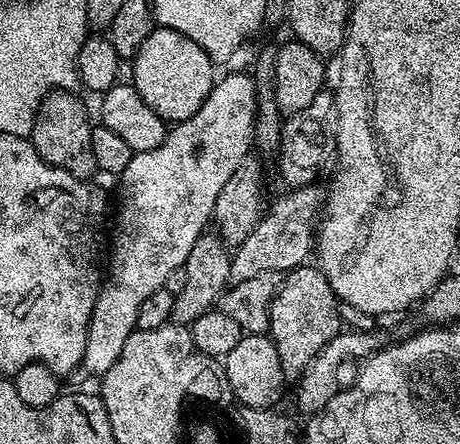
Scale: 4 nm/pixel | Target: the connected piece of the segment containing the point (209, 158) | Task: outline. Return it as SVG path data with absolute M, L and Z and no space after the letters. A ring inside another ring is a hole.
M252 74L225 75L222 79L220 76L195 117L176 124L166 134L159 149L138 151L131 157L131 161L127 161L127 169L123 169L119 176L121 212L117 215L117 232L113 235L113 268L110 271L108 268L108 282L102 286L95 303L83 361L71 375L75 382L100 380L101 376L107 373L107 369L111 369L111 365L119 361L119 353L123 353L127 337L131 337L137 326L139 305L143 305L143 300L151 297L151 293L165 286L171 273L184 268L191 249L195 249L195 241L199 241L199 237L206 234L208 227L205 226L210 226L215 201L223 185L227 185L239 161L251 154L256 121L256 85L253 83Z

